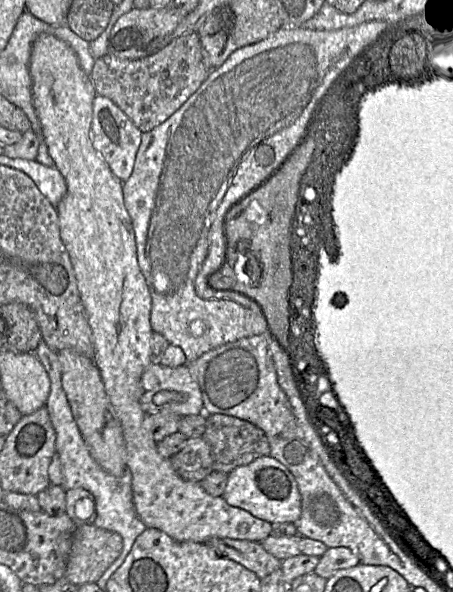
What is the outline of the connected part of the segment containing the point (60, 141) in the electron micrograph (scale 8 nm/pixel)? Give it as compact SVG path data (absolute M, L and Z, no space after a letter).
M51 34L39 35L30 56L33 105L41 124L41 141L45 141L54 166L67 185L67 192L56 207L60 237L73 266L80 297L92 333L93 361L99 370L106 395L120 423L126 451L126 469L132 476L135 511L147 528L165 532L176 541L206 543L211 538L230 538L261 542L271 535L272 523L254 517L248 511L229 505L222 496L208 494L200 485L185 481L174 471L170 459L158 452L158 443L149 431L148 415L140 406L141 377L154 361L150 326L151 295L139 267L135 233L124 204L123 182L111 171L91 141L93 101L96 94L90 75L80 67L73 49Z

